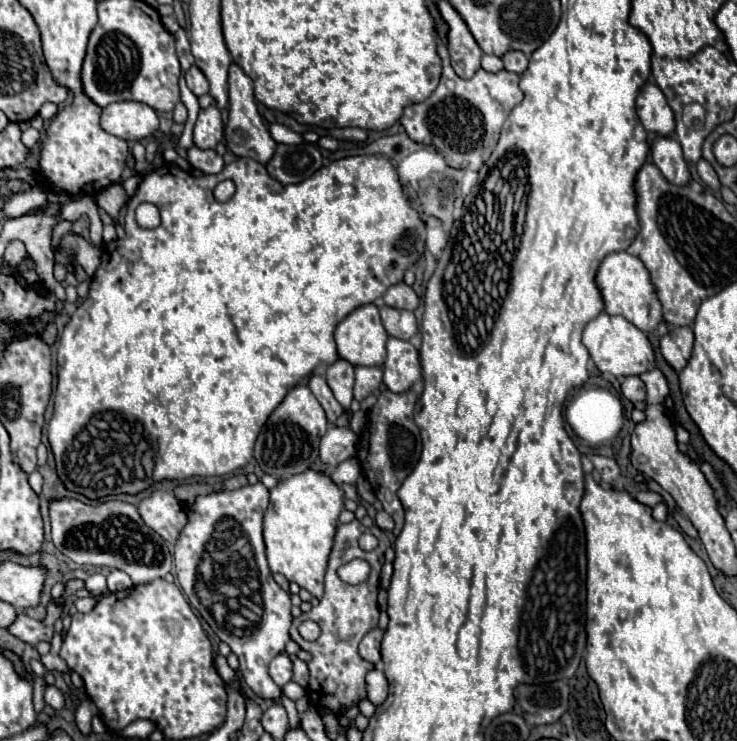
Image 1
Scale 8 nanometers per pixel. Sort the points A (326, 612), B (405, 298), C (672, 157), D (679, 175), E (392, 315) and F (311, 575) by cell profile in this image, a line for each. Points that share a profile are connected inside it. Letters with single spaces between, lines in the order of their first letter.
A
B
C D
E
F

